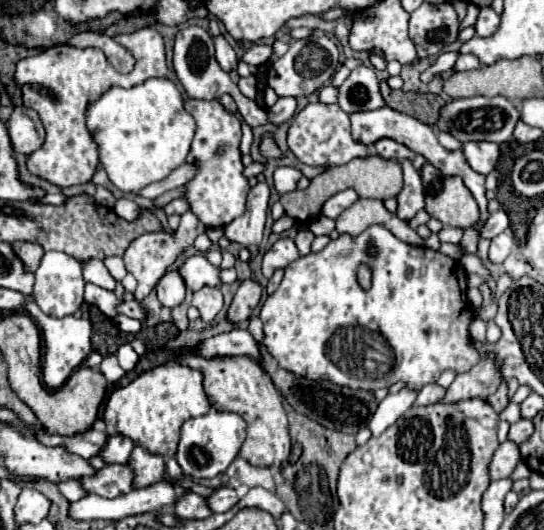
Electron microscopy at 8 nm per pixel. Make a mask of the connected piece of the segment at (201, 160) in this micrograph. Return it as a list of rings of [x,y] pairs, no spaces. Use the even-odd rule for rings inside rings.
[[[187,100],[185,110],[195,118],[197,132],[187,156],[187,164],[195,164],[195,176],[185,184],[185,202],[189,210],[207,226],[223,228],[245,212],[249,180],[243,176],[243,162],[239,152],[241,124],[235,114],[227,112],[219,100]]]

